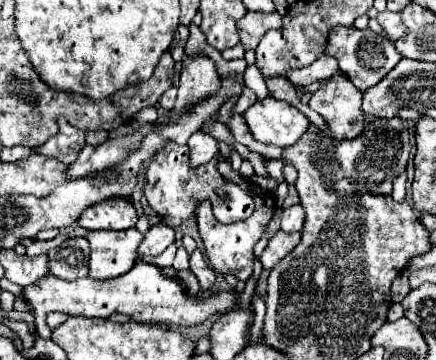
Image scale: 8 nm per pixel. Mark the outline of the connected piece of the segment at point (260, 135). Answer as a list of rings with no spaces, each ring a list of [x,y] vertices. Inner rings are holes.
[[[274,97],[256,101],[252,107],[248,107],[244,119],[256,141],[278,147],[296,143],[300,135],[310,129],[310,121],[296,107]]]

